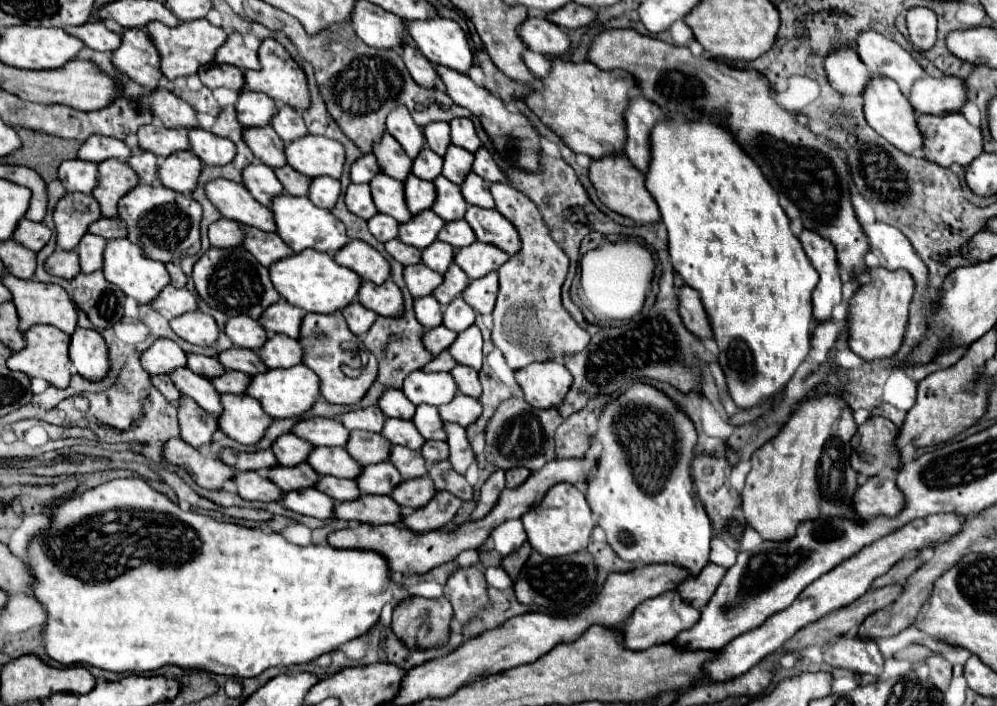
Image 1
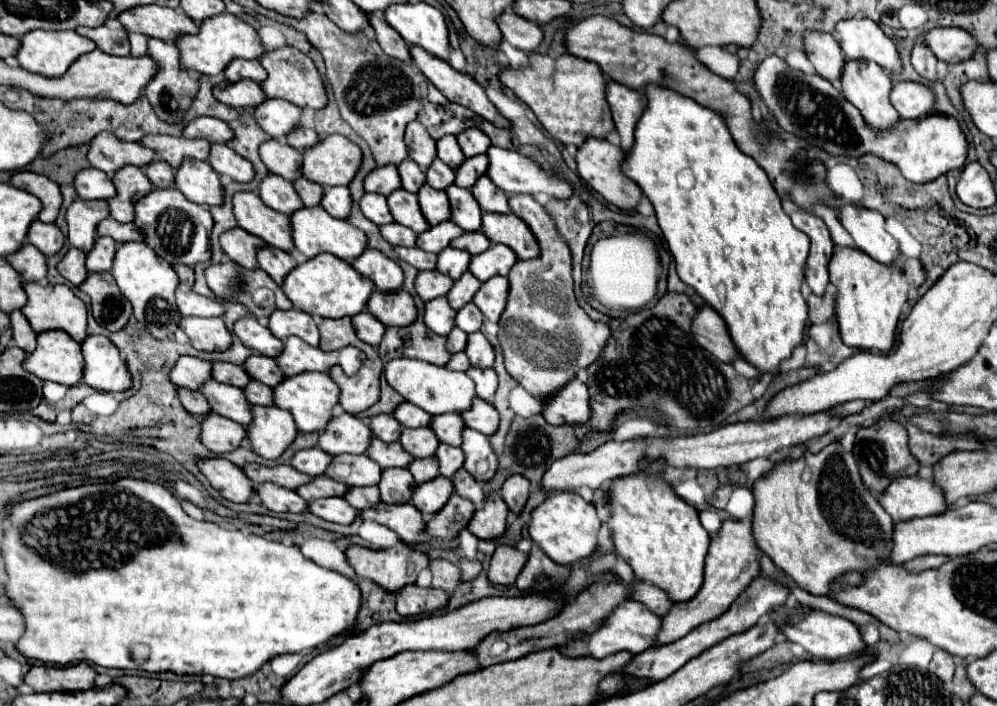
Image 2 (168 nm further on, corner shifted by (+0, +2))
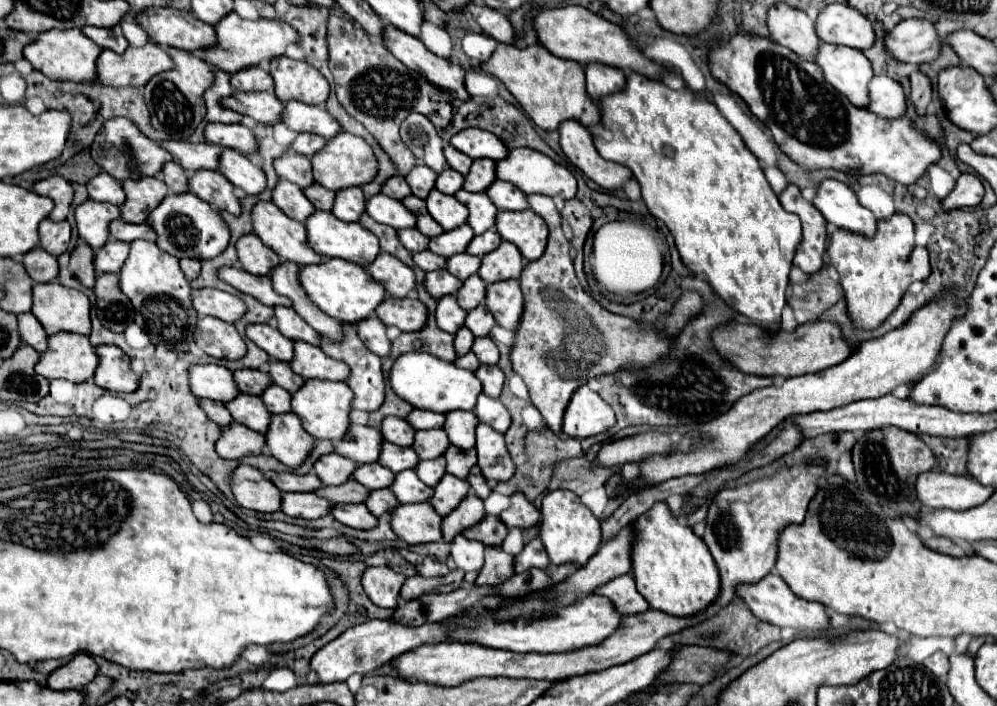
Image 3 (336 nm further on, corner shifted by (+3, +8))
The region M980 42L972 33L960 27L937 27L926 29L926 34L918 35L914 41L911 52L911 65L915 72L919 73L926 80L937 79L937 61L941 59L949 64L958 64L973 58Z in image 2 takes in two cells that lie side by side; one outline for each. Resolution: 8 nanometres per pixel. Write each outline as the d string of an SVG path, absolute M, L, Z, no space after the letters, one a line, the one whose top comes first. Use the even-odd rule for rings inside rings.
M937 27L926 29L923 40L935 58L949 64L958 64L973 58L980 42L972 33L960 27Z
M918 35L911 52L911 65L915 72L919 73L926 80L936 80L936 63L938 60L923 40L923 36Z

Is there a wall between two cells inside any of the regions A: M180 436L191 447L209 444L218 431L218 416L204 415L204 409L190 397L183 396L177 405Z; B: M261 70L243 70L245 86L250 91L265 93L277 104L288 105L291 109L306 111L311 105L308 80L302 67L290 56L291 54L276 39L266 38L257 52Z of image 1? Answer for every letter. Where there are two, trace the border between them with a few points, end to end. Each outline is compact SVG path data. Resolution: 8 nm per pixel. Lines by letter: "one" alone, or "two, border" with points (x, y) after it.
A: one
B: one

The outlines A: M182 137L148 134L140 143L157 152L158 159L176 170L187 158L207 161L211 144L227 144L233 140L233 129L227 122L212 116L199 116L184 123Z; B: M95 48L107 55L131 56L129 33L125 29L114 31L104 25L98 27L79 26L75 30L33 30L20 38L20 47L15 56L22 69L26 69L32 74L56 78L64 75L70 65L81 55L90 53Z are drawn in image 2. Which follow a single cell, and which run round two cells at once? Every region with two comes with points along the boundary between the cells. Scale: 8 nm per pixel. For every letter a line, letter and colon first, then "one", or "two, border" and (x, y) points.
A: two, border (182, 136), (204, 138), (210, 144)
B: two, border (74, 30), (86, 36), (96, 47)

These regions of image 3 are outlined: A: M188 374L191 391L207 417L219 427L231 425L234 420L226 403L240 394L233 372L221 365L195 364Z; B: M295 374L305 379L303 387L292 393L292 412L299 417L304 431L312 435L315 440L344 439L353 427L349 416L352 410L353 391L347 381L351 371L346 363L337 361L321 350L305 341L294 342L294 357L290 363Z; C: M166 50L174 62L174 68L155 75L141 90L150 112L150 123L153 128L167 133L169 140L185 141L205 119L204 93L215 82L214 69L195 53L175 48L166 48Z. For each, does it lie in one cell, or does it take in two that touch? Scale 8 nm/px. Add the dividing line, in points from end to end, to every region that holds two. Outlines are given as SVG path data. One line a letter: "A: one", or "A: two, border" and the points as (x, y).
A: two, border (198, 399), (211, 398), (225, 404)
B: two, border (305, 381), (308, 378), (318, 378), (346, 382)
C: one

